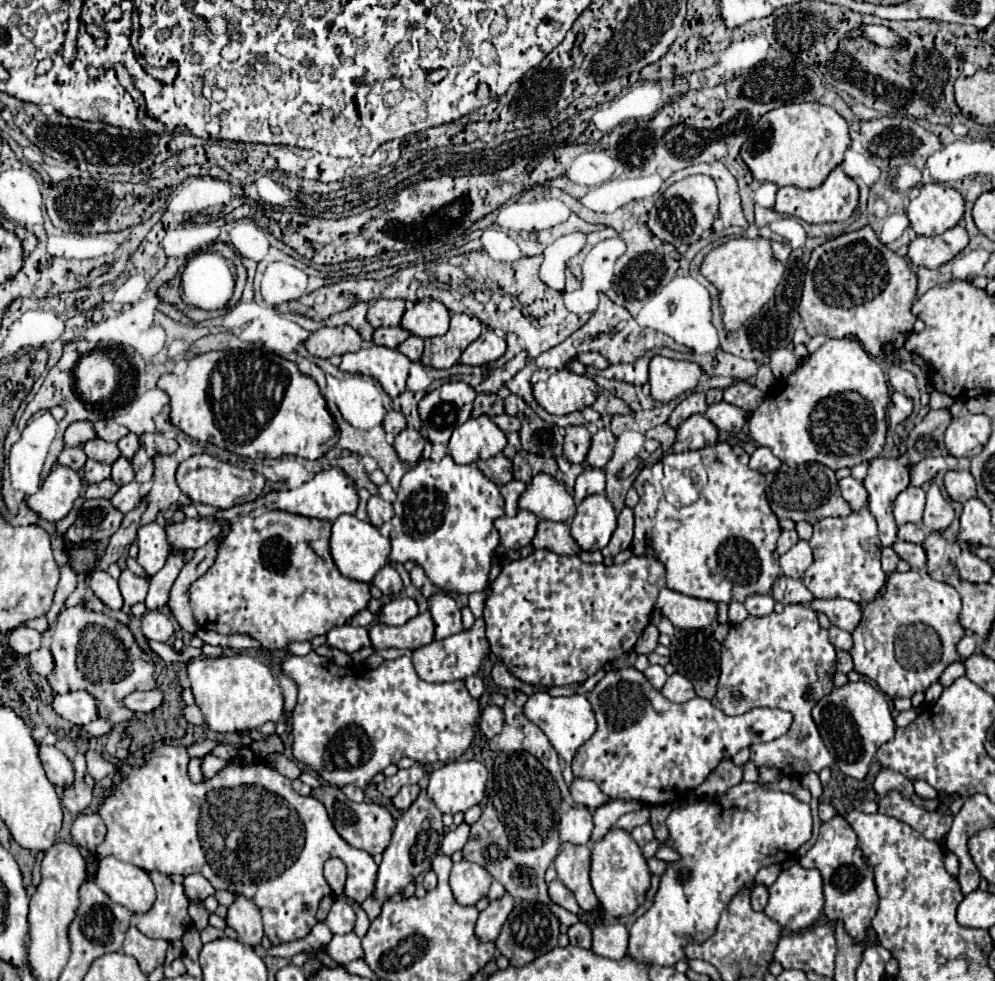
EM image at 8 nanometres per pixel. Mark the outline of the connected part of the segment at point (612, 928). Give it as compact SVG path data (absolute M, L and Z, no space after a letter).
M601 924L593 928L591 952L603 958L619 960L627 952L629 932L623 924Z

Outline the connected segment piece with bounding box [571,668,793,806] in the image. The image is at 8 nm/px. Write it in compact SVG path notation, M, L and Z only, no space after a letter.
M635 668L609 670L589 692L589 702L597 718L597 732L579 748L579 752L575 752L575 760L571 762L573 776L593 780L613 800L637 800L651 806L683 800L717 768L721 760L733 758L741 748L751 744L771 742L783 736L793 722L789 712L773 708L753 708L741 716L727 716L699 696L683 704L669 702L651 686L643 672Z

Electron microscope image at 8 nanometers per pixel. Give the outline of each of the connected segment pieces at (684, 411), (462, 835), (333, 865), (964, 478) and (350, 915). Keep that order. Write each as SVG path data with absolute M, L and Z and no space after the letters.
M693 392L693 394L689 394L689 396L671 412L667 424L669 424L671 428L677 428L677 426L679 426L681 422L685 422L689 416L693 416L693 414L705 414L705 410L707 410L705 394L703 394L703 392Z
M461 822L455 830L451 830L451 832L445 834L439 852L445 854L445 856L453 856L457 850L463 848L463 844L467 842L467 836L469 836L469 826L465 822Z
M329 858L325 862L325 880L331 886L335 896L343 896L343 886L345 886L345 864L339 858Z
M955 470L945 472L943 484L945 484L945 490L951 496L951 500L967 502L969 498L975 496L975 480L973 480L971 472L967 472L967 470L965 472L955 472Z
M335 900L325 922L333 934L349 934L355 926L355 912L345 900Z

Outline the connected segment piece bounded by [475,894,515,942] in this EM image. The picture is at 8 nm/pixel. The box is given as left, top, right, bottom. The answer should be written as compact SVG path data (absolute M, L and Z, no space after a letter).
M509 894L497 902L491 902L489 908L483 910L477 918L475 936L479 936L479 940L483 940L483 942L495 942L507 916L511 914L513 906L515 906L515 900Z

